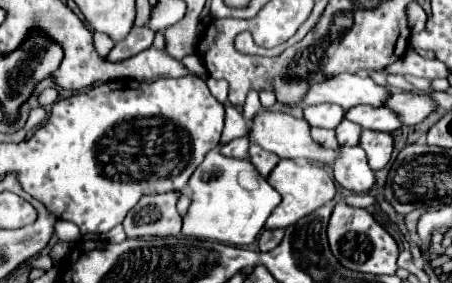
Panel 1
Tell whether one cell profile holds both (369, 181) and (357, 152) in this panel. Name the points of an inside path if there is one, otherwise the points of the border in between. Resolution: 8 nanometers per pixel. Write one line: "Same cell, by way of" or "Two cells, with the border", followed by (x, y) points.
Same cell, by way of (355, 168)

